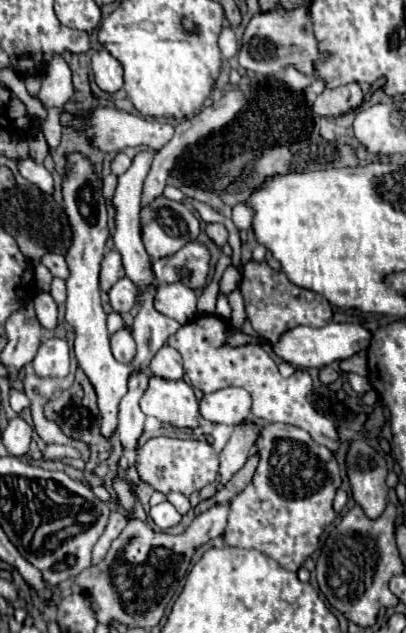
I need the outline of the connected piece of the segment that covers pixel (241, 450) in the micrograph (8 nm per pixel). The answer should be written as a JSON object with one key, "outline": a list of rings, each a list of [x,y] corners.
{"outline":[[[247,424],[235,426],[227,446],[221,450],[221,468],[219,468],[217,480],[213,484],[205,486],[199,492],[201,500],[207,500],[215,492],[219,492],[233,478],[233,474],[243,468],[243,464],[251,456],[249,452],[251,452],[251,448],[255,444],[255,438],[257,438],[257,426],[247,426]]]}

